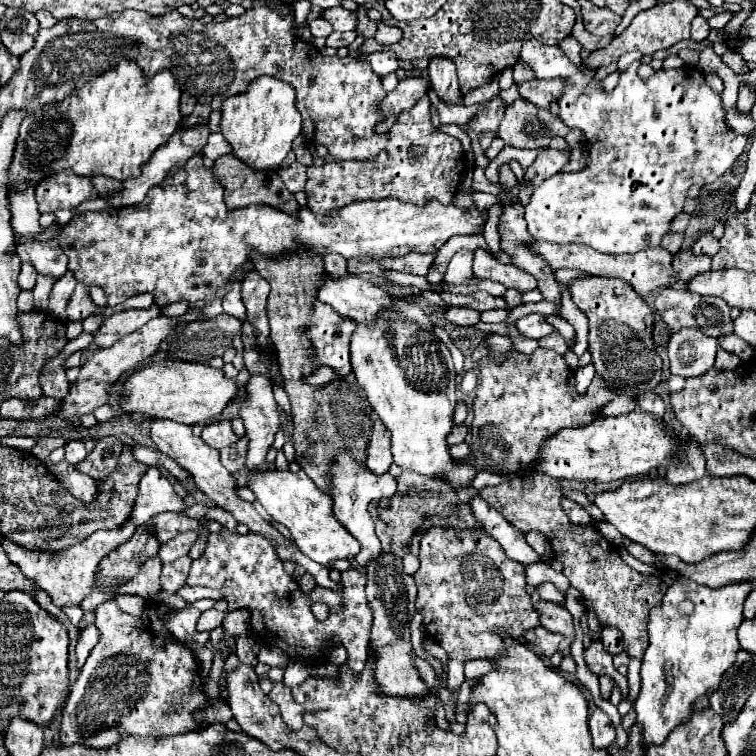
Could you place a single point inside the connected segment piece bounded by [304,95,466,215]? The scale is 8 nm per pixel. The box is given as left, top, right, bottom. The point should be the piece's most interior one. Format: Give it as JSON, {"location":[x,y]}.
{"location":[421,163]}

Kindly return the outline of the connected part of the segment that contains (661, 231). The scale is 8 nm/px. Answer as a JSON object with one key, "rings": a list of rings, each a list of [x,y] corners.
{"rings":[[[538,39],[524,43],[520,59],[530,63],[530,68],[538,79],[566,79],[566,89],[558,99],[558,117],[568,127],[578,127],[588,141],[588,163],[584,169],[576,173],[556,173],[532,193],[530,203],[526,205],[526,223],[534,239],[550,243],[588,245],[606,255],[632,255],[648,247],[656,247],[660,245],[662,237],[670,233],[672,219],[682,213],[688,189],[692,185],[704,187],[712,183],[710,187],[704,187],[704,193],[698,197],[700,209],[698,215],[692,215],[690,219],[682,249],[690,249],[700,235],[712,231],[718,221],[726,221],[730,213],[736,211],[734,191],[746,171],[744,149],[750,135],[738,135],[726,125],[722,99],[706,85],[704,73],[700,69],[658,69],[652,77],[640,79],[636,73],[638,63],[634,61],[624,73],[620,73],[620,81],[614,91],[606,93],[602,81],[596,79],[596,69],[582,69],[574,65],[558,47],[546,47]]]}

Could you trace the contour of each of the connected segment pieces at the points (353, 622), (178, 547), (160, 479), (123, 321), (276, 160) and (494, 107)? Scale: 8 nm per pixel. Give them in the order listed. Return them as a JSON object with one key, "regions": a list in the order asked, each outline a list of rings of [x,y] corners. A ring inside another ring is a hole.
{"regions":[[[[222,527],[218,533],[208,533],[205,552],[192,562],[186,583],[222,591],[228,601],[228,611],[250,611],[250,631],[260,635],[260,639],[278,639],[274,645],[292,659],[318,659],[334,647],[344,647],[348,653],[346,665],[356,675],[364,669],[368,657],[372,611],[368,609],[364,593],[366,575],[354,567],[342,573],[342,593],[316,585],[314,591],[306,595],[302,593],[296,579],[286,575],[282,561],[268,539],[252,531],[248,535],[240,535]],[[316,601],[330,605],[330,617],[326,621],[318,621],[312,615],[310,607]]],[[[192,531],[184,533],[184,535],[176,535],[176,539],[170,539],[168,543],[162,543],[160,545],[158,557],[162,559],[162,563],[180,559],[180,557],[188,555],[188,551],[194,545],[194,541],[196,541],[196,533],[192,533]]],[[[148,467],[144,477],[140,479],[140,493],[130,521],[140,525],[146,523],[152,515],[164,511],[178,511],[178,513],[186,511],[184,499],[176,495],[170,481],[156,467]]],[[[152,305],[150,309],[130,309],[130,311],[110,315],[102,321],[102,325],[100,325],[100,329],[92,341],[92,347],[110,347],[122,335],[136,331],[138,327],[146,325],[150,319],[160,317],[160,315],[162,315],[162,311],[158,305]]],[[[274,77],[252,81],[244,93],[224,101],[220,125],[222,135],[242,163],[256,171],[276,169],[292,149],[292,141],[302,131],[302,117],[294,105],[294,87]]],[[[494,99],[488,105],[482,105],[480,115],[474,117],[470,127],[474,131],[496,131],[502,117],[504,117],[504,103],[500,99]]]]}

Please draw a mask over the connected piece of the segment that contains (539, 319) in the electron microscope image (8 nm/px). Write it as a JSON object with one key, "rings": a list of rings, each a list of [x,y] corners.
{"rings":[[[538,313],[528,315],[528,317],[520,317],[520,319],[516,321],[516,329],[518,329],[524,337],[536,339],[536,341],[542,339],[542,337],[546,337],[546,335],[550,335],[550,333],[554,331],[554,327],[546,323],[544,315],[538,315]]]}

